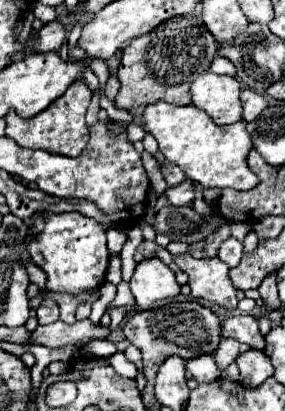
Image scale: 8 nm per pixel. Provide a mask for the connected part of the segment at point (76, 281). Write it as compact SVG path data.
M80 213L36 215L32 225L32 241L28 243L28 253L30 259L46 273L46 287L40 291L40 295L46 295L48 291L78 295L84 291L98 289L104 283L110 259L106 247L106 227Z

